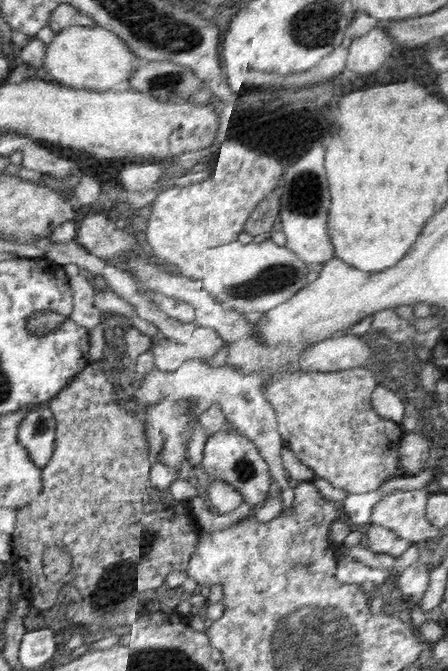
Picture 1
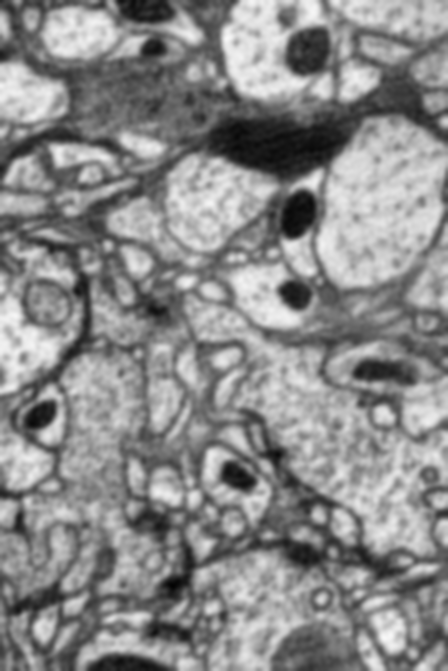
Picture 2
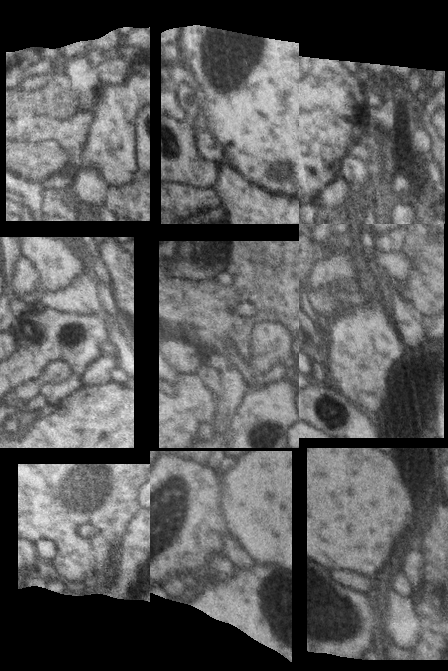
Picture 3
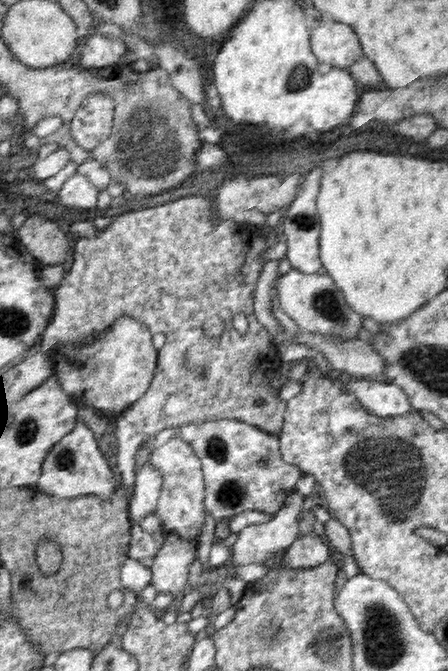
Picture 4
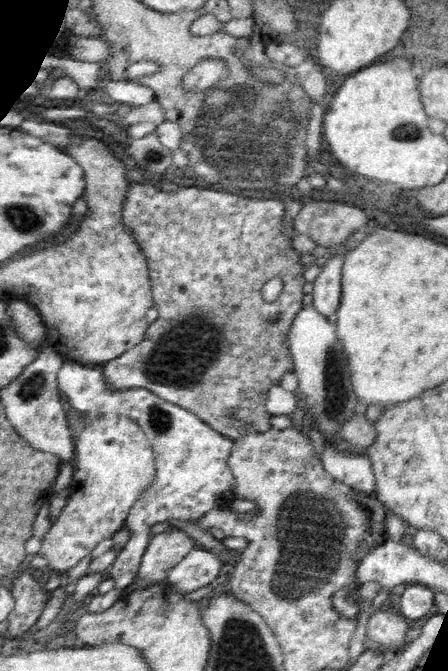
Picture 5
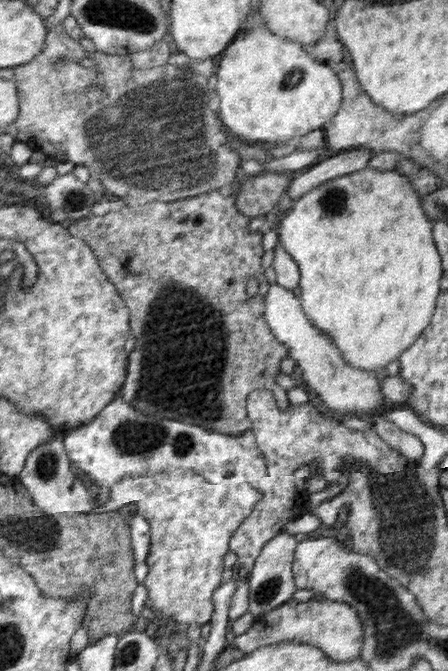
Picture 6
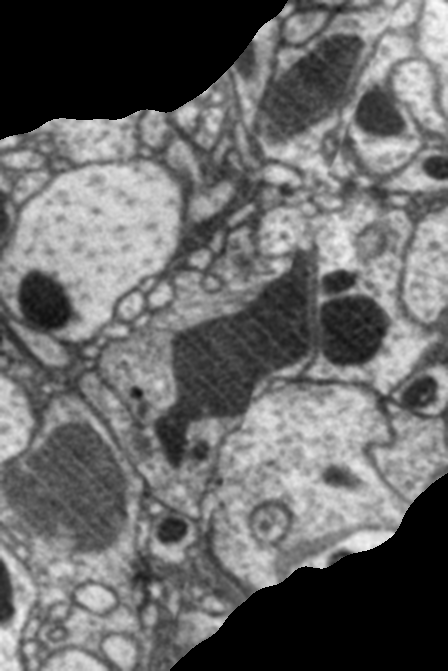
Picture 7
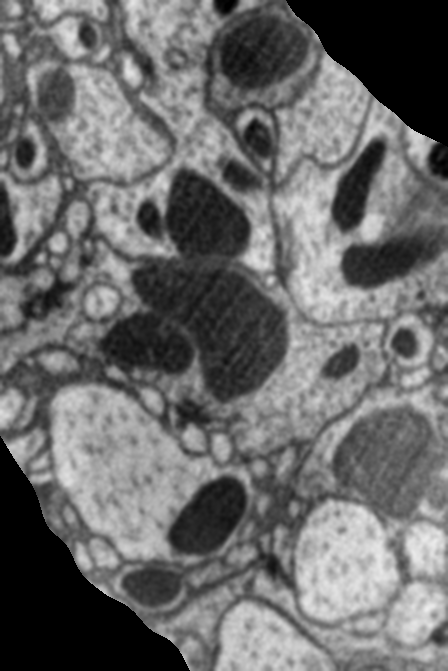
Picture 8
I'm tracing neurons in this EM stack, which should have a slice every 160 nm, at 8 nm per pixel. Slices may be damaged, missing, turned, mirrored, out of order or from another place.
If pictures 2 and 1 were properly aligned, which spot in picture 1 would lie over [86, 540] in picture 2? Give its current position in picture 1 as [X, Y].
[82, 559]

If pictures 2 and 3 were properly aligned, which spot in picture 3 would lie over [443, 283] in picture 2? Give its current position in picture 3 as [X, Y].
[244, 565]

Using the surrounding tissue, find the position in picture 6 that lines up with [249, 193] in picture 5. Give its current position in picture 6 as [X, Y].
[176, 195]

